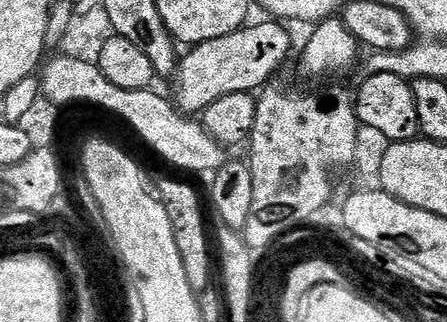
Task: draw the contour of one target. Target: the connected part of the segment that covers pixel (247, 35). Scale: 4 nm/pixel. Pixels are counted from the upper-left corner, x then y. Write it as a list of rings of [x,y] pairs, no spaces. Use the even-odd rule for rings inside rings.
[[[271,18],[265,24],[252,24],[222,38],[207,40],[183,53],[177,63],[174,83],[176,83],[175,103],[181,113],[203,113],[210,102],[226,98],[226,94],[239,92],[255,93],[269,83],[267,81],[284,64],[284,59],[292,52],[292,36],[283,23]]]

